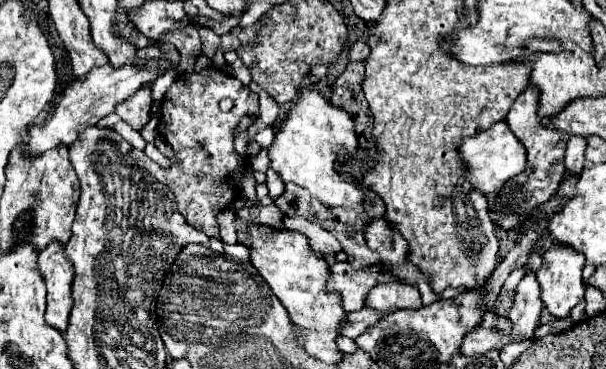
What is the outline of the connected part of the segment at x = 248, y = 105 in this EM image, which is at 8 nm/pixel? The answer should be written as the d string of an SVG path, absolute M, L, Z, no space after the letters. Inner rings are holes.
M208 66L202 72L178 74L174 84L168 88L162 100L162 116L158 132L170 144L172 152L178 156L178 164L172 164L170 170L160 168L156 162L148 160L142 150L132 150L132 158L140 168L146 168L158 182L166 184L178 204L178 212L184 220L202 230L206 236L218 238L216 216L234 202L234 196L240 192L240 180L244 176L246 158L240 158L234 152L234 126L242 116L258 112L258 94L244 86L238 78L224 74L222 70ZM232 98L234 108L228 112L220 110L220 100Z

